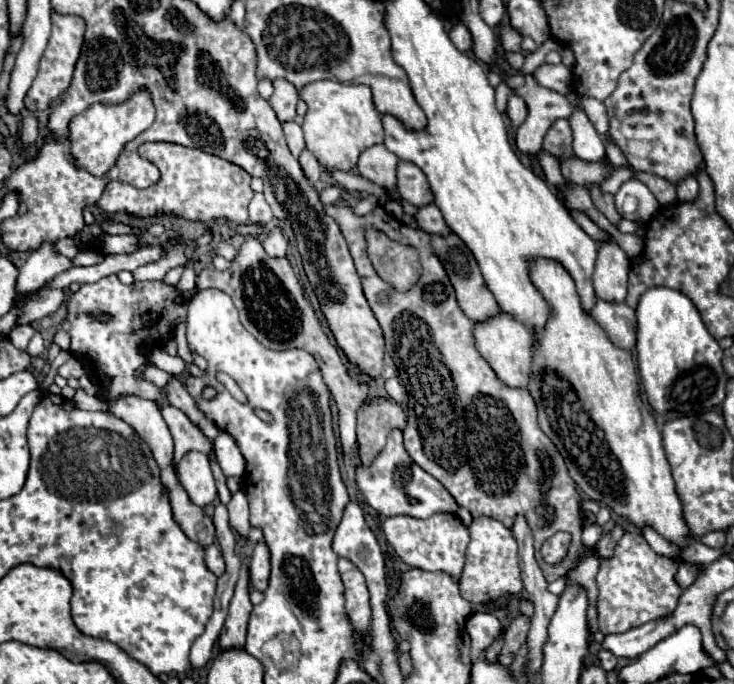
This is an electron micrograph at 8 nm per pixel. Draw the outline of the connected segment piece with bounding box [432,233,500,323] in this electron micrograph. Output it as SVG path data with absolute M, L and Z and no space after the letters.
M450 233L448 237L432 235L432 247L434 247L434 253L436 253L438 259L442 261L444 269L446 269L446 273L448 273L452 285L454 285L456 299L458 299L458 305L460 305L460 309L464 311L464 315L466 315L470 321L474 321L474 323L484 323L484 321L496 317L498 311L500 311L500 309L498 309L498 303L496 303L494 295L490 293L490 289L486 287L484 277L482 277L482 273L480 273L480 269L478 269L478 263L476 263L476 259L474 259L472 251L466 247L466 243L464 243L458 235L454 235L454 233Z

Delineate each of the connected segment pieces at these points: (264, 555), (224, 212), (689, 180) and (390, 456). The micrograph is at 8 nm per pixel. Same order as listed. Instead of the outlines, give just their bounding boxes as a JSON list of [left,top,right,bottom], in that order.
[[250,541,270,591],[98,143,254,223],[678,175,698,201],[356,431,458,519]]

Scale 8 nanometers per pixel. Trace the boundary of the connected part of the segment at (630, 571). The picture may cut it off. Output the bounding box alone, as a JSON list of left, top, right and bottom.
[598,533,682,635]

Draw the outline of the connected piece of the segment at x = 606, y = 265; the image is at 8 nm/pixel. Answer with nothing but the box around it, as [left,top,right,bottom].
[594,241,630,303]

